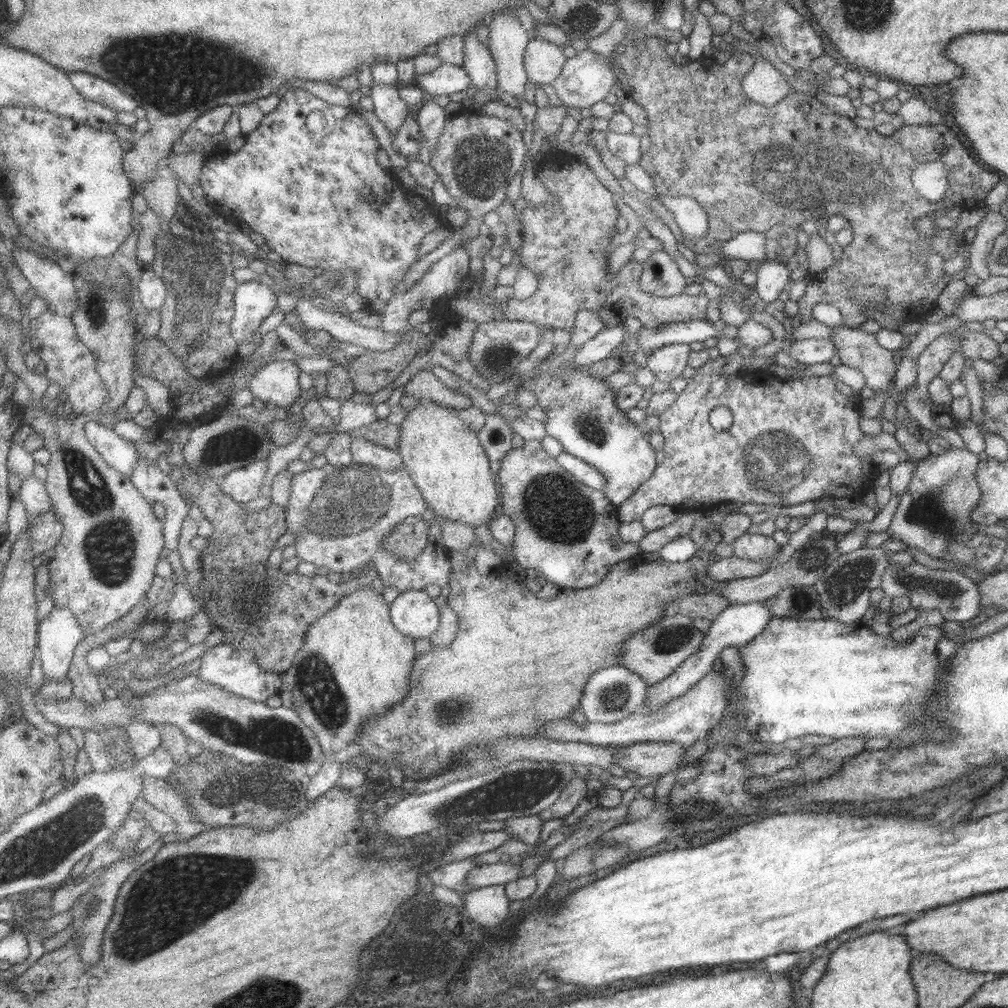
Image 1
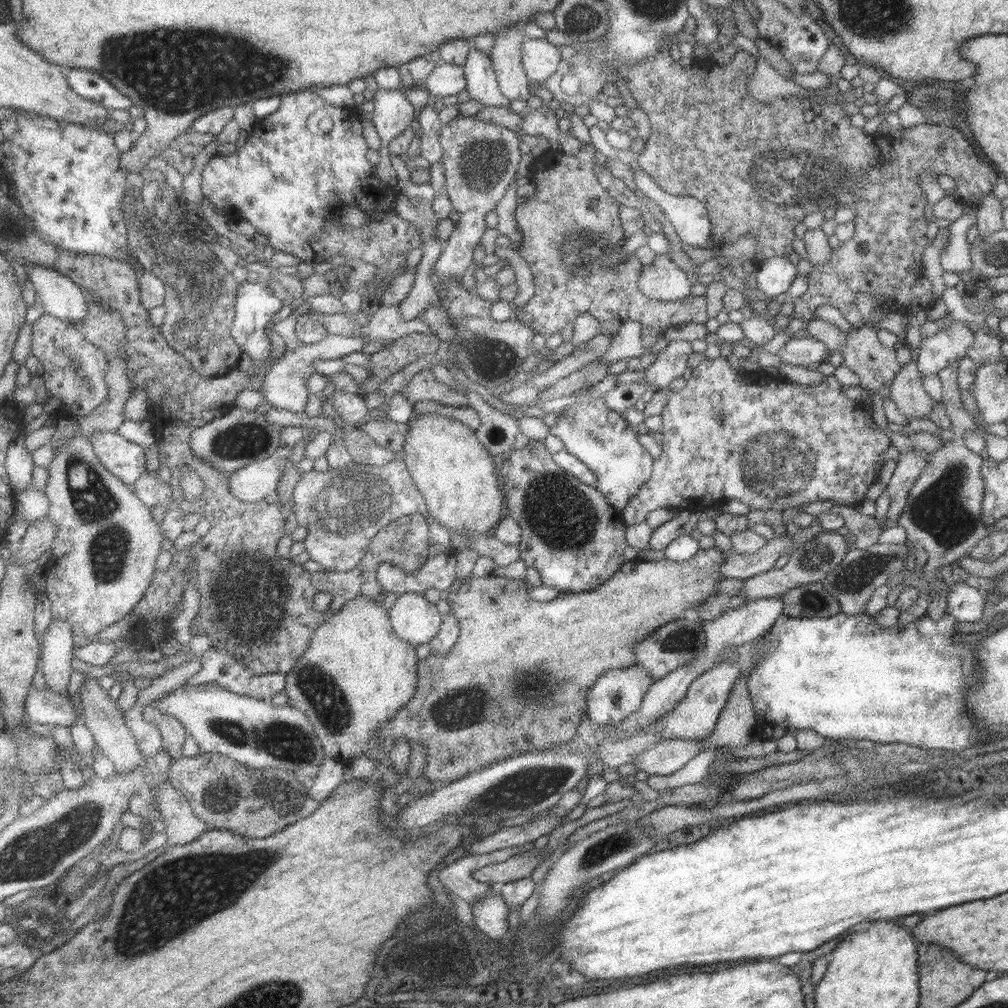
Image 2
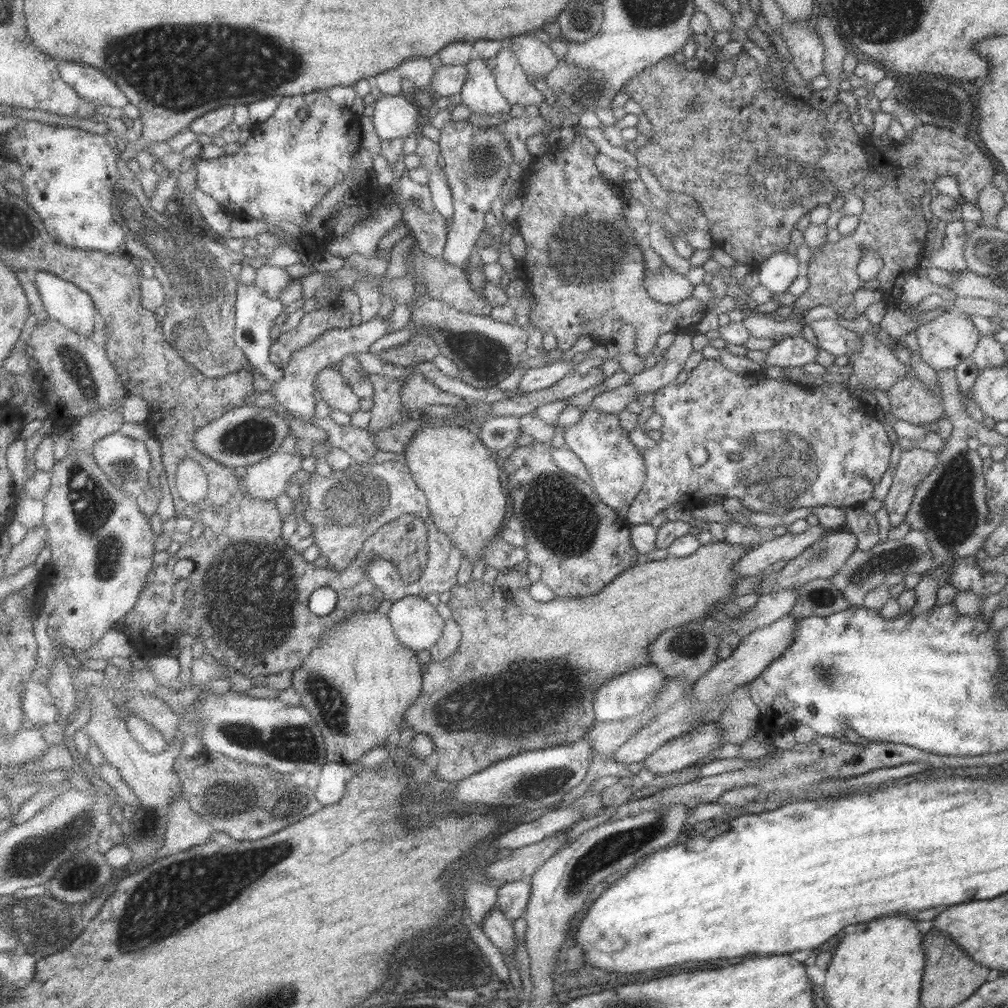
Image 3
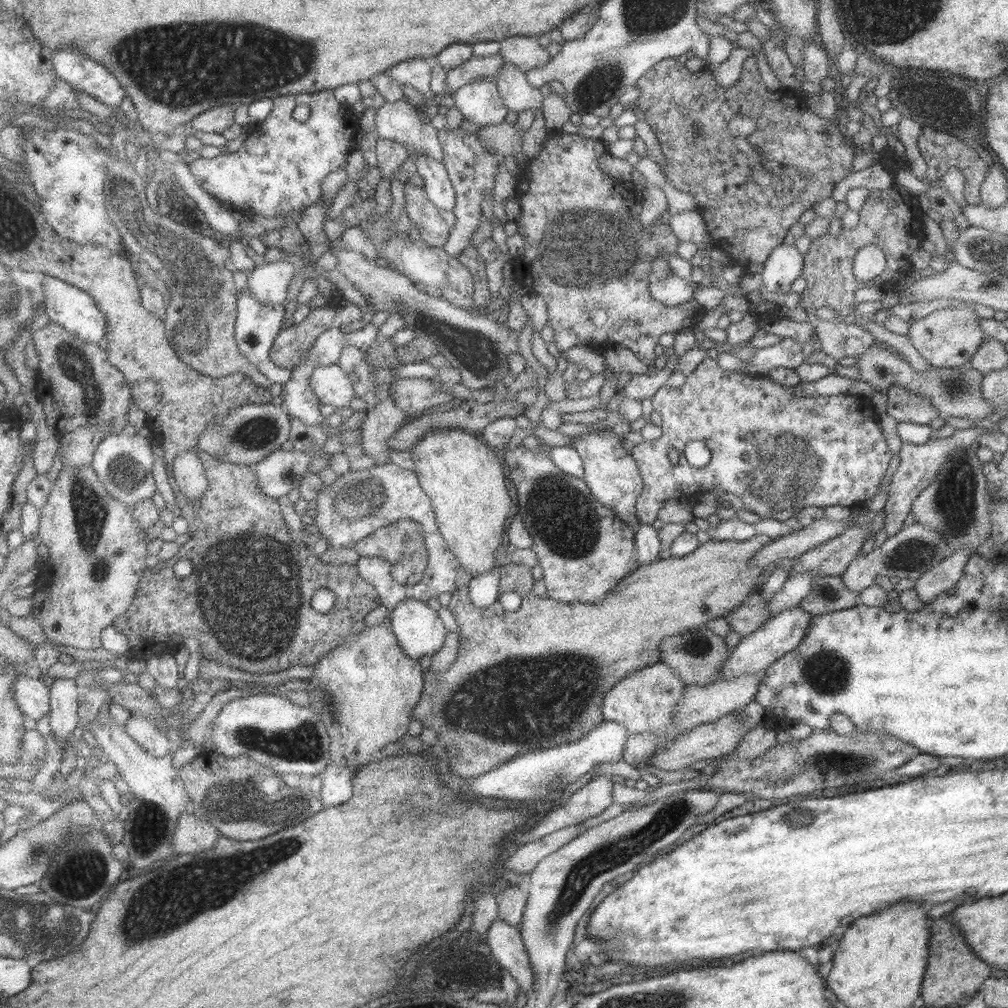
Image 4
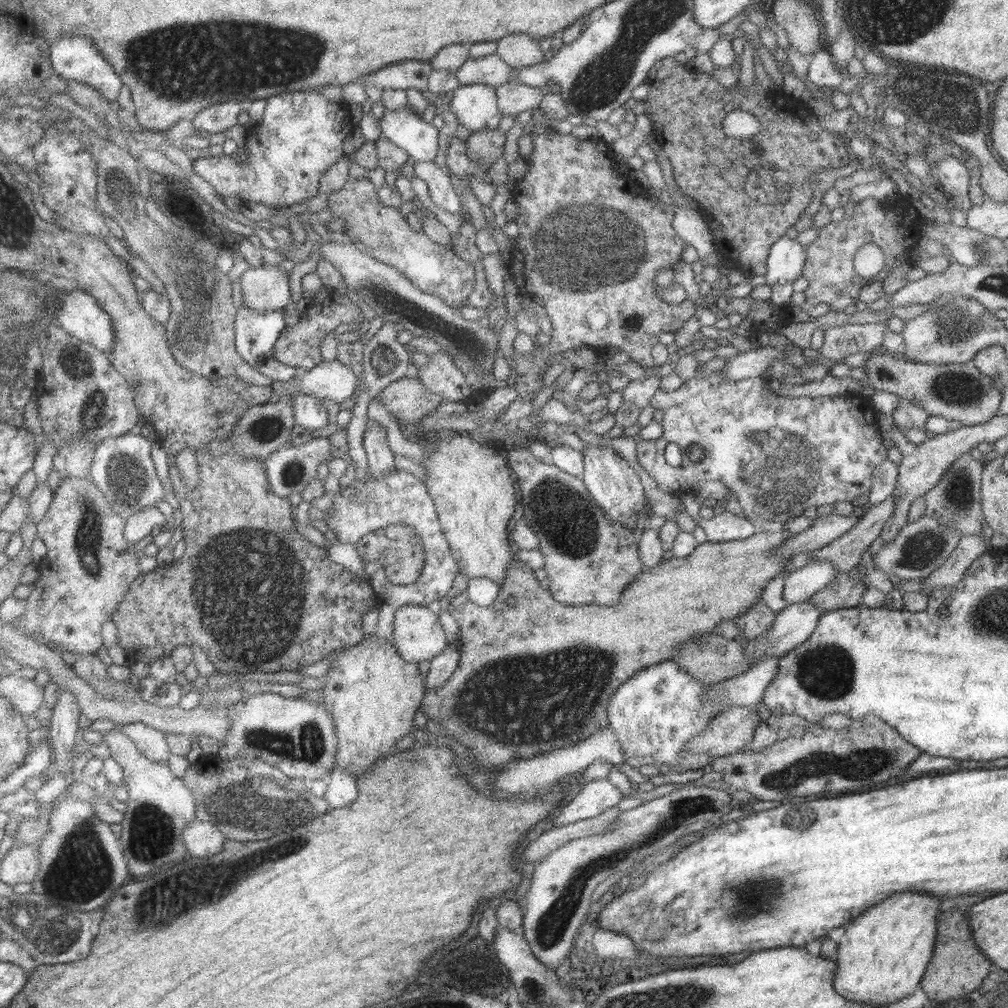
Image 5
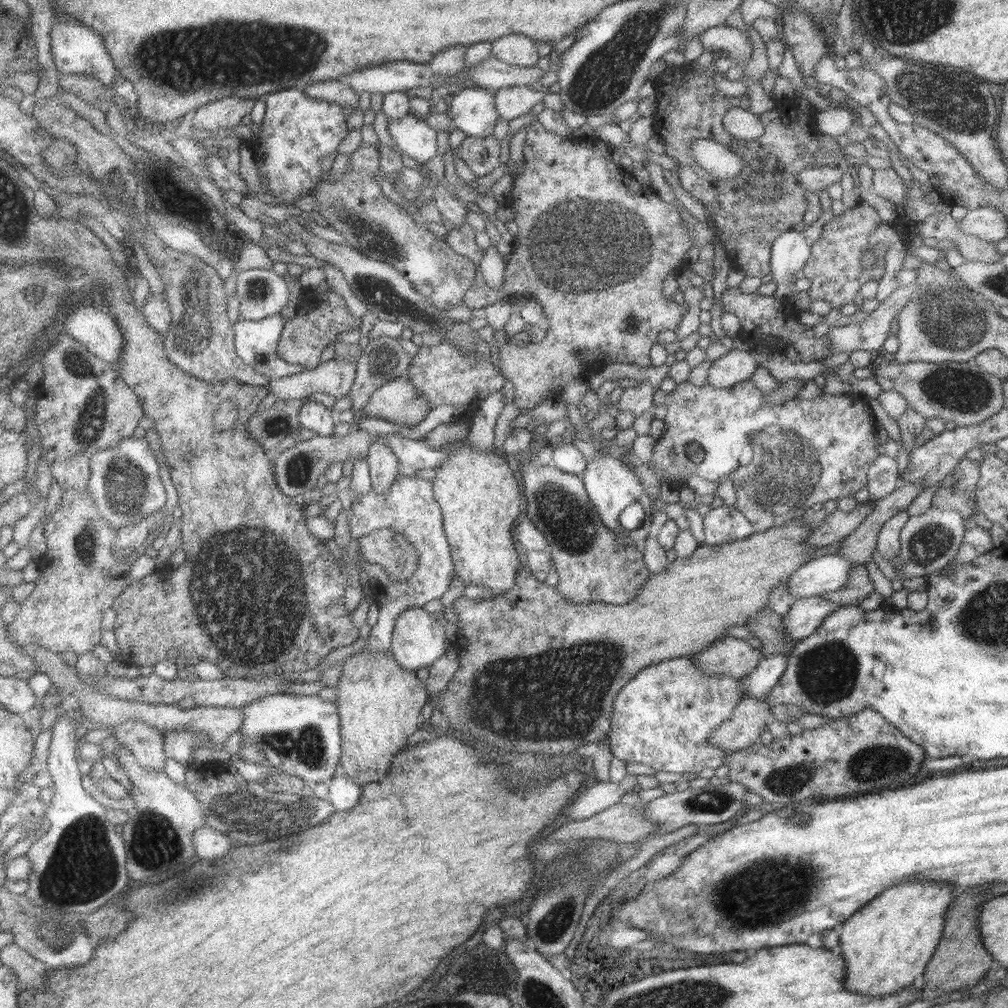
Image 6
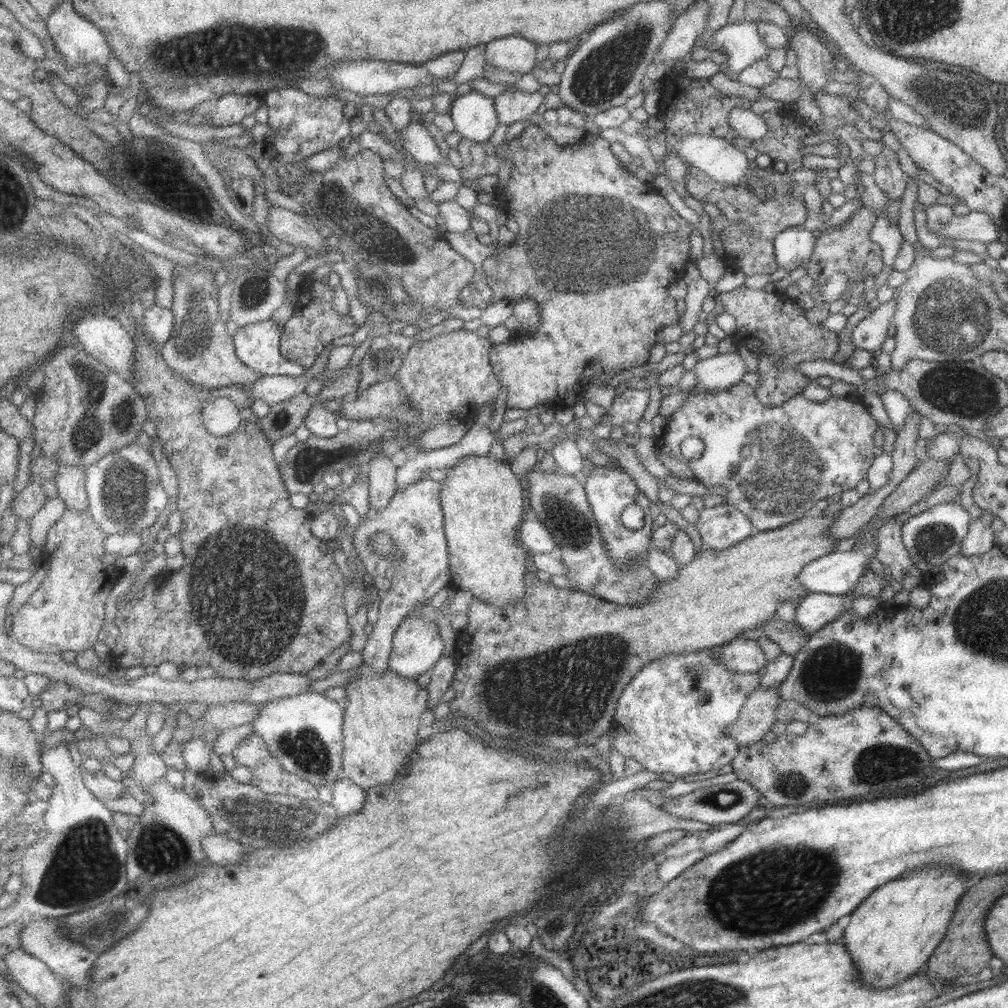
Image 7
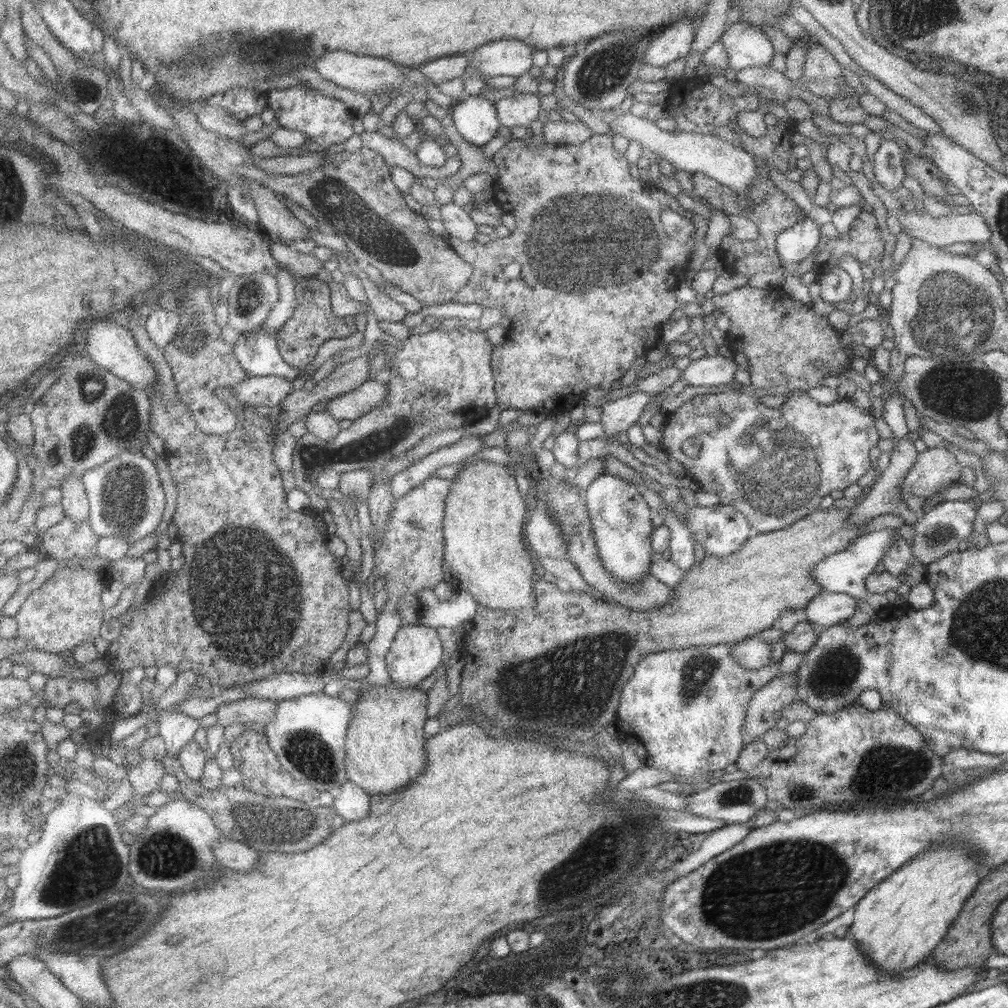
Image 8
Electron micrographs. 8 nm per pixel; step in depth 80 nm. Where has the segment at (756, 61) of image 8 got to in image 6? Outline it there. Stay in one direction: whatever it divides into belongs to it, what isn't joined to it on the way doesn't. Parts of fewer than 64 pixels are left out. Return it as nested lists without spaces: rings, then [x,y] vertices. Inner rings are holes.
[[[719,25],[712,27],[703,34],[697,35],[703,51],[723,51],[729,54],[733,64],[739,63],[741,66],[748,62],[752,46],[747,33],[741,33],[735,27],[729,25]]]

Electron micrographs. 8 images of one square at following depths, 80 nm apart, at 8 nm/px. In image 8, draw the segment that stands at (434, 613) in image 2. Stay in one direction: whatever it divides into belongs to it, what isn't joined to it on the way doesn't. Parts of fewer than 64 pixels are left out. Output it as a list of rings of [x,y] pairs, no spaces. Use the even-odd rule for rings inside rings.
[[[404,623],[397,633],[387,655],[388,667],[392,680],[404,687],[415,687],[429,674],[437,674],[443,662],[443,639],[440,630],[424,624]]]

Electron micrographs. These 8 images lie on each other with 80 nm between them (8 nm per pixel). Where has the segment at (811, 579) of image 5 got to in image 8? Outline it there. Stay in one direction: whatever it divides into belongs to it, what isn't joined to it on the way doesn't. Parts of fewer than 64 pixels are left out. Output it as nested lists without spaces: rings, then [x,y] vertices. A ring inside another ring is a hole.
[[[886,528],[871,533],[860,535],[852,545],[847,546],[839,552],[825,556],[812,566],[809,577],[815,581],[815,585],[825,592],[841,592],[853,598],[861,599],[863,602],[872,604],[877,609],[887,610],[890,605],[886,598],[876,597],[865,588],[865,580],[868,574],[873,571],[874,566],[881,560],[887,547],[892,545],[897,538],[897,531],[893,528]]]

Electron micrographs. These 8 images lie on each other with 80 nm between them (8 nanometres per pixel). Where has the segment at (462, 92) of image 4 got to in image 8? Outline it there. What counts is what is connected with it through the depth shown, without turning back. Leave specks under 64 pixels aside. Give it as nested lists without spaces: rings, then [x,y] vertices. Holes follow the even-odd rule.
[[[481,94],[457,102],[450,113],[460,135],[477,146],[489,144],[501,128],[496,103]]]

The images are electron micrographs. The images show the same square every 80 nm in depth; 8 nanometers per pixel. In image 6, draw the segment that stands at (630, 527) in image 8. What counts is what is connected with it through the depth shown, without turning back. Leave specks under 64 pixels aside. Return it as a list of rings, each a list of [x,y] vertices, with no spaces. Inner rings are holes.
[[[611,455],[605,456],[600,460],[587,461],[586,467],[581,474],[582,483],[585,485],[587,496],[590,497],[594,504],[600,519],[607,528],[610,528],[614,533],[623,533],[632,535],[632,532],[624,529],[619,523],[619,514],[634,502],[638,502],[643,506],[645,512],[645,522],[651,522],[651,503],[649,496],[641,487],[640,480],[631,472],[631,468],[627,466],[622,460]]]

